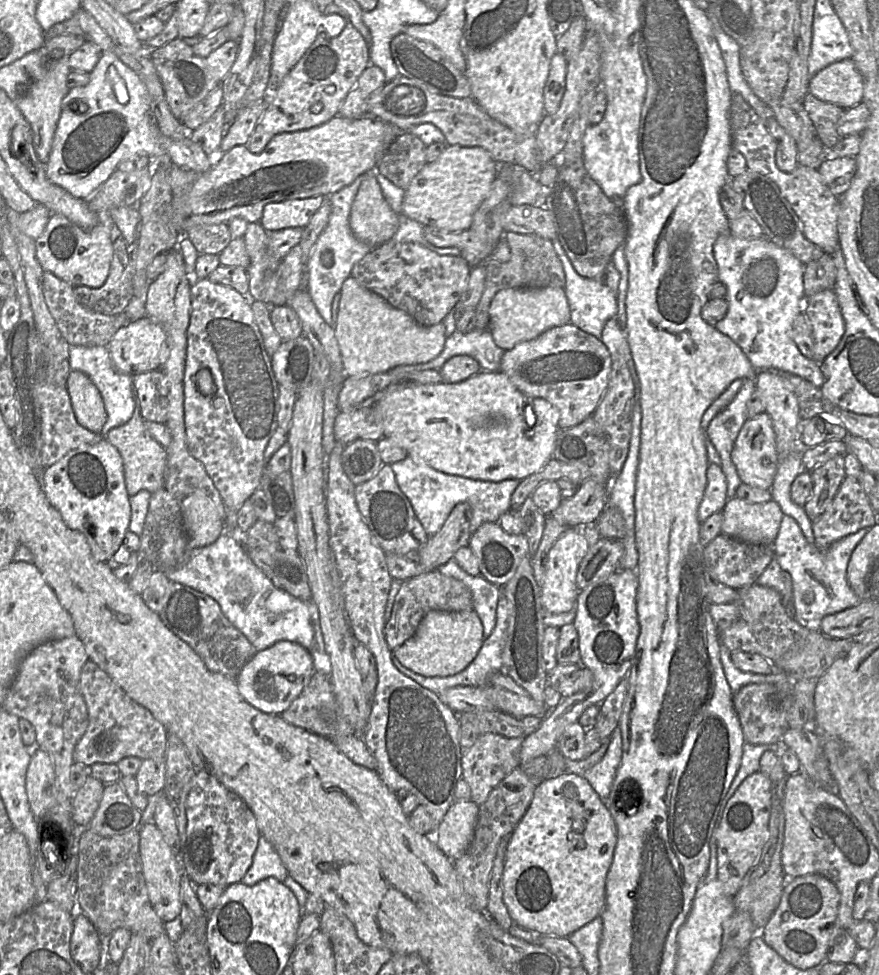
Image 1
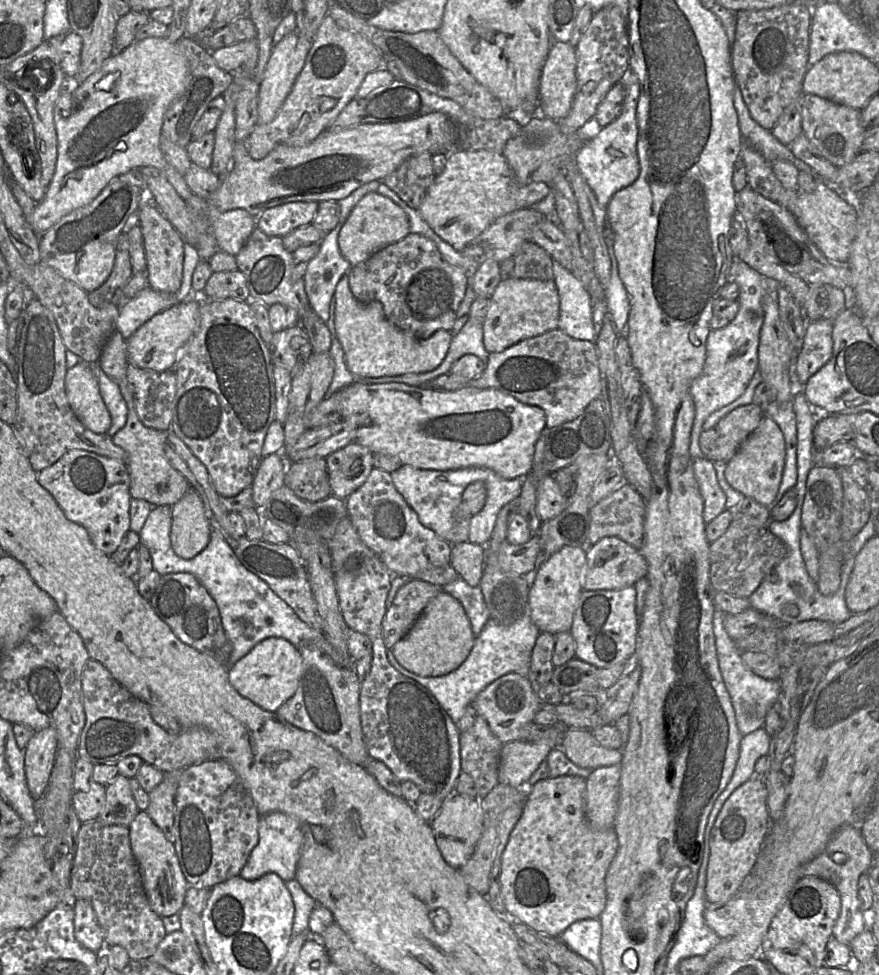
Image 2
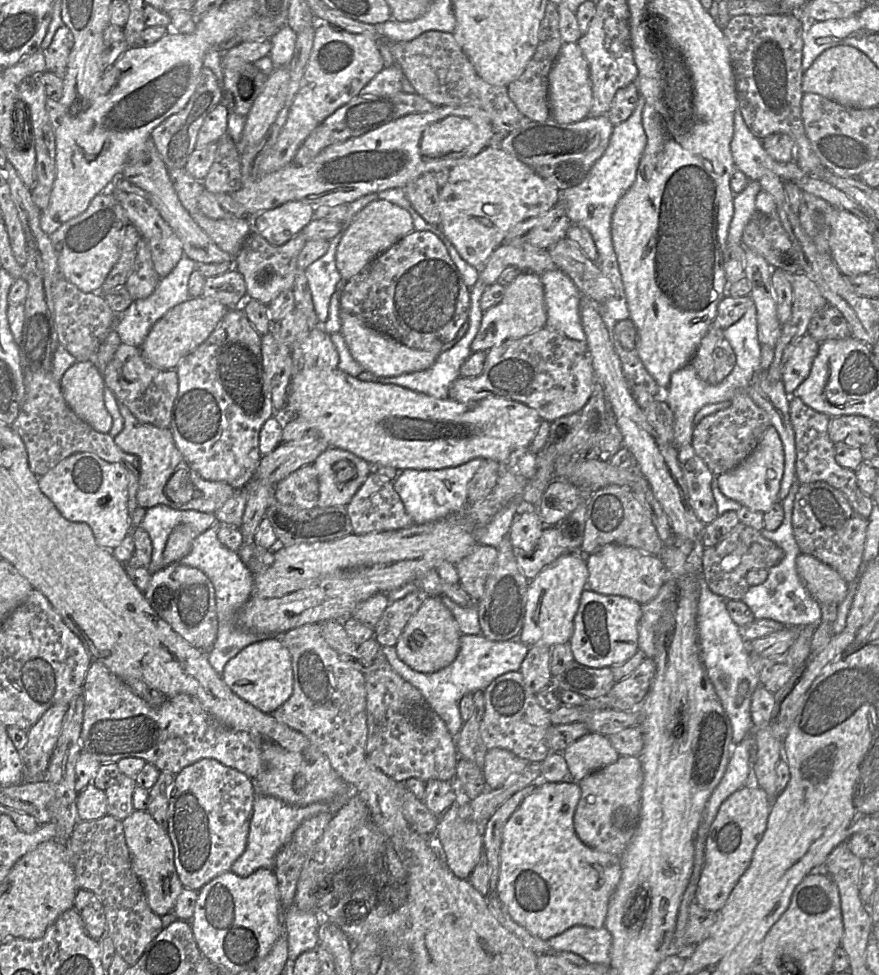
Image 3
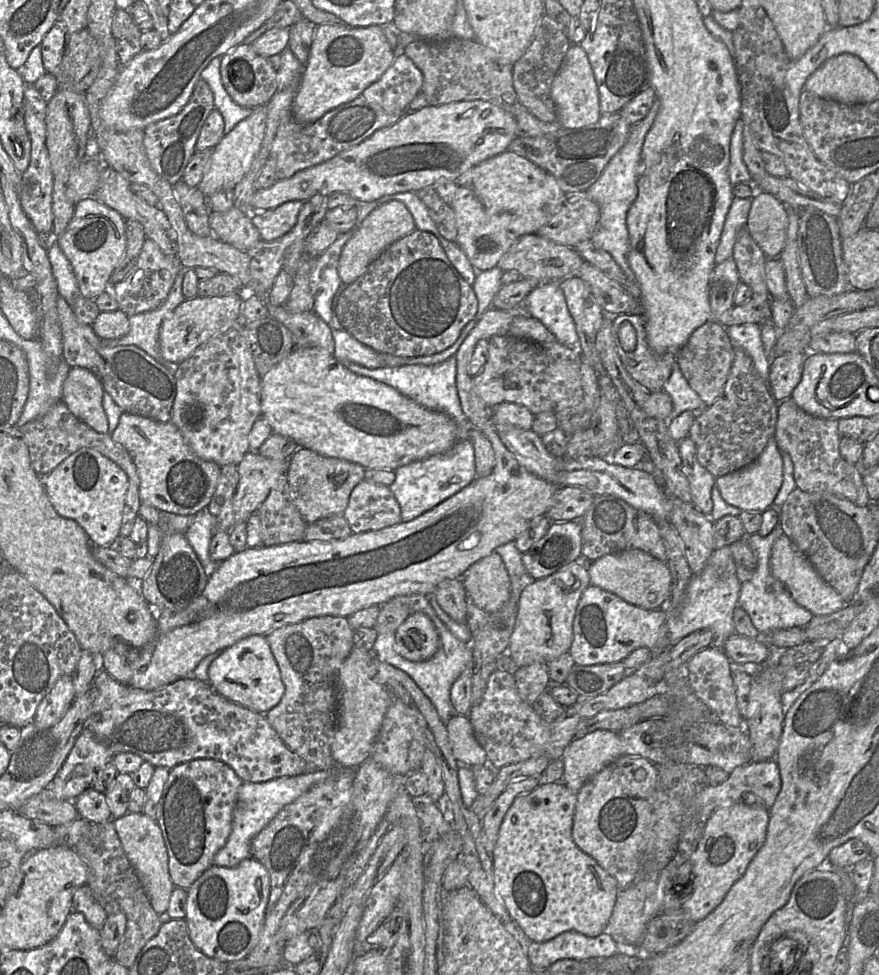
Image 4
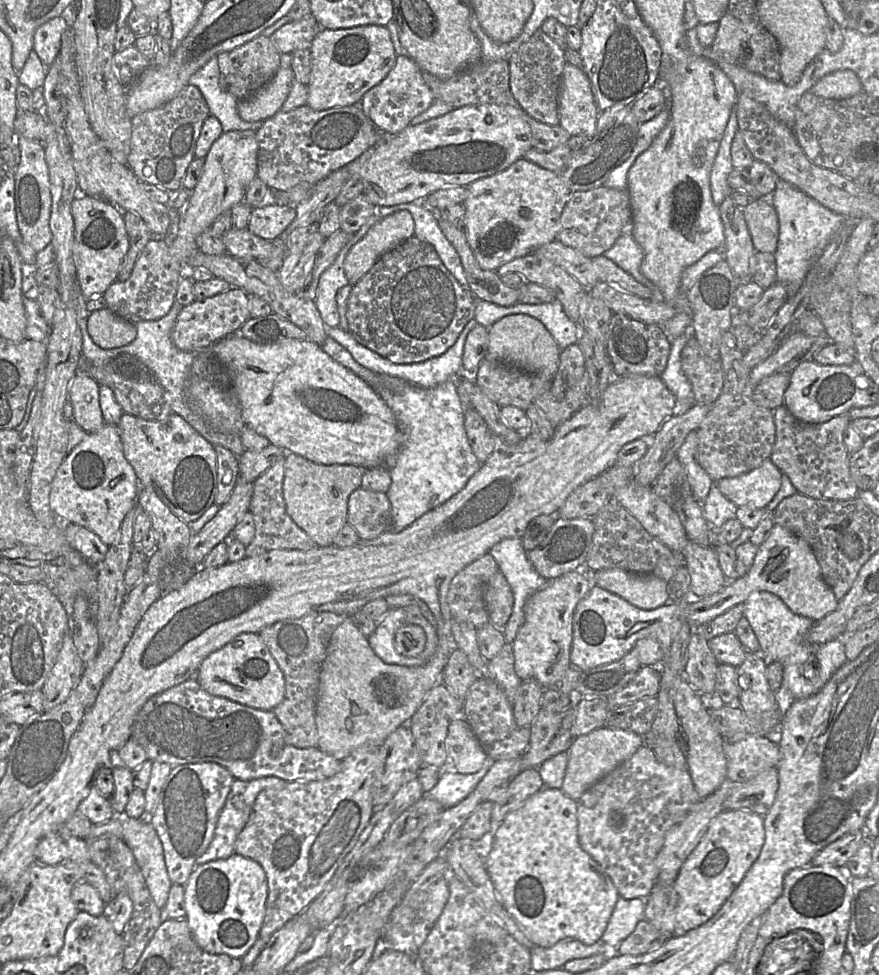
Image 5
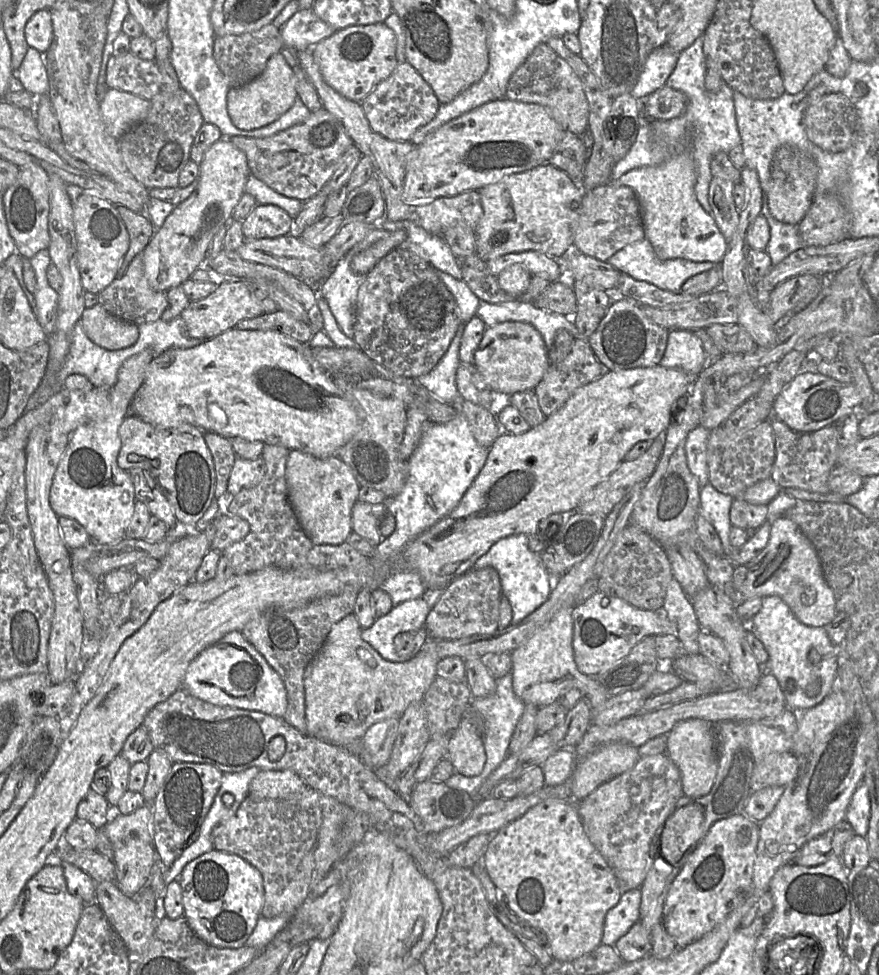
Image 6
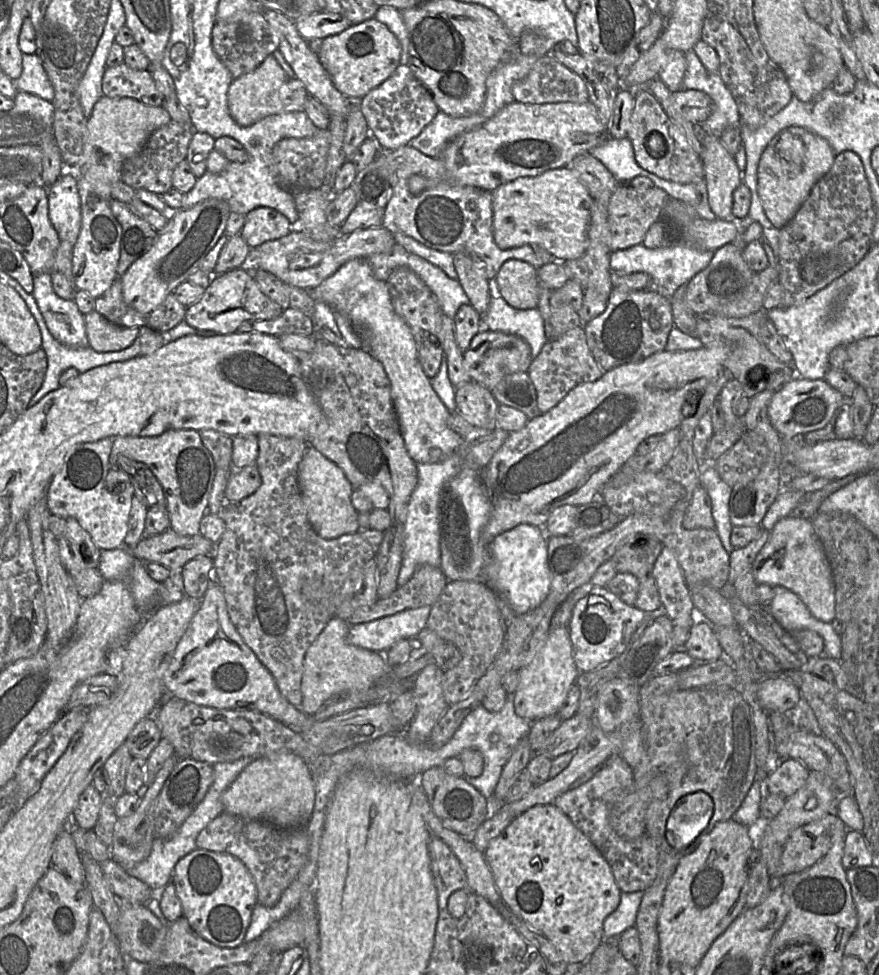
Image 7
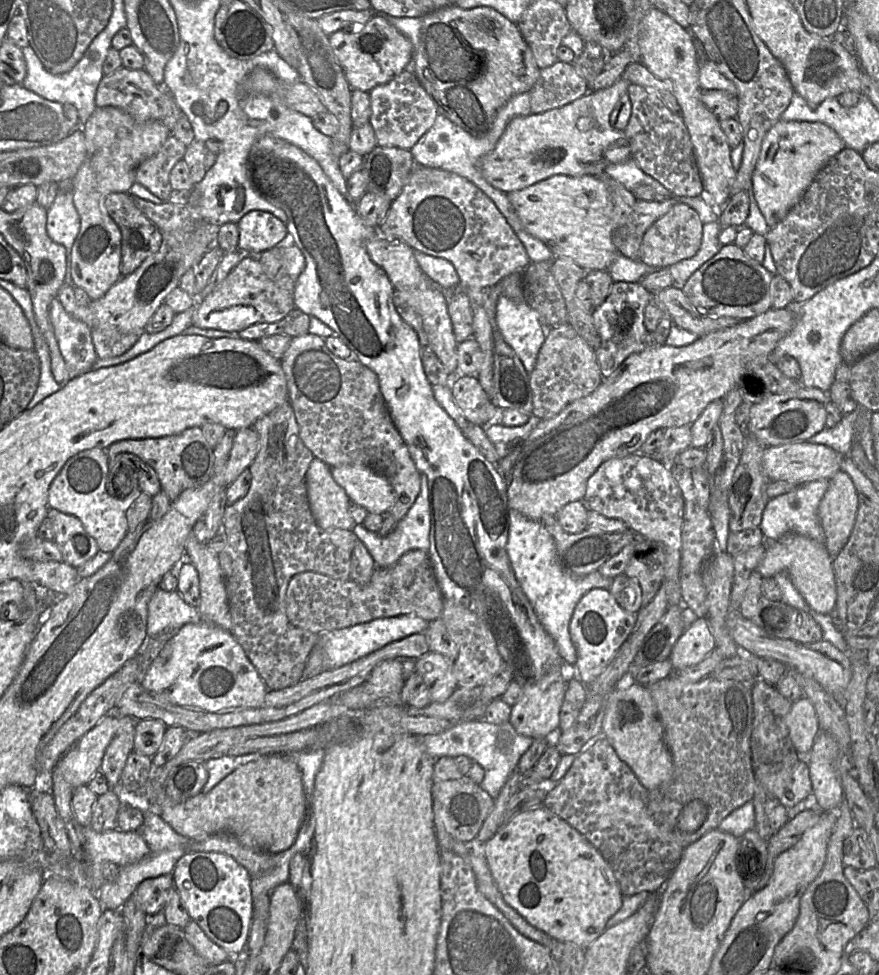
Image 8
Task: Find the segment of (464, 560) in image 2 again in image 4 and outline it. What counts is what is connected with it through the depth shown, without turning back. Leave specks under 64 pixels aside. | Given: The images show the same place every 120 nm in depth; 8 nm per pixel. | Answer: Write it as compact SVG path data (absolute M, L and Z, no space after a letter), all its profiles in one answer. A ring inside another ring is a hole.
M493 551L471 565L461 581L470 600L490 614L499 610L511 597L511 581L501 556Z

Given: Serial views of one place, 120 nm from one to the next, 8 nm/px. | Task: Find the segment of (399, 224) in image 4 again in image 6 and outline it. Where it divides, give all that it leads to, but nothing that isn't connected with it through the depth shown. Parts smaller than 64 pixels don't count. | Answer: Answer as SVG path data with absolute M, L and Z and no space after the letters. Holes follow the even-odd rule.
M402 229L387 232L386 236L352 258L351 270L356 274L366 276L381 258L401 246L406 238L407 233Z

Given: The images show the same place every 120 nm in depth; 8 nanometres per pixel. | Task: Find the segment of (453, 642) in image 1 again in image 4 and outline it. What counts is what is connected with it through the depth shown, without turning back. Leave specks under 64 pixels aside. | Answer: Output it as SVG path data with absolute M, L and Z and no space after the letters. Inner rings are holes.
M421 612L411 614L395 633L395 651L412 662L431 659L440 648L440 639L431 619Z

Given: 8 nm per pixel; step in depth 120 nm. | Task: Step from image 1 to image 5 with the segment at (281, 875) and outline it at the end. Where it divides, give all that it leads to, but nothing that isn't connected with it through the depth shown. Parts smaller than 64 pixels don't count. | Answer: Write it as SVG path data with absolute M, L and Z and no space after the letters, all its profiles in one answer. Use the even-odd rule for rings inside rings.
M272 776L272 779L245 784L235 795L228 795L219 815L214 837L207 850L197 859L196 866L210 861L226 859L235 853L238 834L246 825L257 795L269 788L282 789L287 781Z

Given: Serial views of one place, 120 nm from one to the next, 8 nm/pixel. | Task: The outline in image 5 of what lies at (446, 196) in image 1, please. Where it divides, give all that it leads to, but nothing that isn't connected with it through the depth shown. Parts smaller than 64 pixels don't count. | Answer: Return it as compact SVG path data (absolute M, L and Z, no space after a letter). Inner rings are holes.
M524 158L501 172L472 182L467 189L468 196L462 204L465 210L463 230L479 266L492 271L555 240L562 211L573 193L557 174Z

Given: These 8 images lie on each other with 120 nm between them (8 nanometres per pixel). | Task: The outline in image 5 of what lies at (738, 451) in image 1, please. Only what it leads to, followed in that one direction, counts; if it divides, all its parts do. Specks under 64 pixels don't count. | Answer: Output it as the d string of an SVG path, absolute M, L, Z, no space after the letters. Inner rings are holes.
M770 458L753 470L715 482L720 492L737 507L766 509L781 486L782 473Z

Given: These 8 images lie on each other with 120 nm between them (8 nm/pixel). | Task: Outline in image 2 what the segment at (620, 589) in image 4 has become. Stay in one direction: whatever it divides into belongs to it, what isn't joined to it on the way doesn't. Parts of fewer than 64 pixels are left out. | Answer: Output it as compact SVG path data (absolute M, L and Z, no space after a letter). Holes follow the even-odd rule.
M604 537L594 544L586 554L587 567L583 579L583 590L618 590L646 577L648 565L635 547L618 537Z

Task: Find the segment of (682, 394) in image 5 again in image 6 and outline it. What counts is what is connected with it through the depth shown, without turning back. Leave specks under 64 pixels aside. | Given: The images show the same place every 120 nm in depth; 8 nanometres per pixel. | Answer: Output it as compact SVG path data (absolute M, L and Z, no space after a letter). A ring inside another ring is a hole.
M669 330L666 350L659 363L661 366L680 369L698 377L707 363L708 356L702 342L692 330Z

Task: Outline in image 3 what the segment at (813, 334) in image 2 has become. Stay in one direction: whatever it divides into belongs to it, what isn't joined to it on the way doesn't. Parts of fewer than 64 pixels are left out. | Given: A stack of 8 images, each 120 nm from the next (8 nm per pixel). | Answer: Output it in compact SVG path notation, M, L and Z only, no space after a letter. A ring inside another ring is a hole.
M808 333L795 345L783 367L781 378L788 395L793 395L798 386L808 377L819 347L820 343Z

